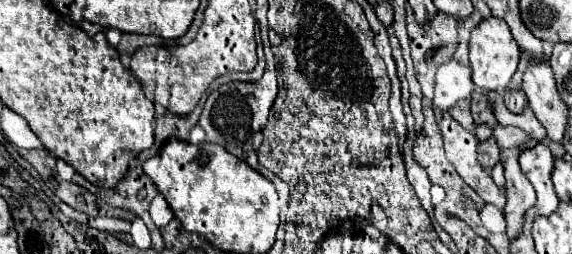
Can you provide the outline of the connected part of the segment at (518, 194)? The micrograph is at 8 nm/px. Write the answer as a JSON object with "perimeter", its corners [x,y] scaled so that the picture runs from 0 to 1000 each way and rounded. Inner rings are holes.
{"perimeter":[[[918,559],[914,575],[876,591],[876,638],[883,661],[886,701],[886,811],[883,811],[883,866],[886,866],[886,929],[900,937],[914,898],[914,843],[921,819],[935,803],[935,748],[928,717],[907,661],[907,606],[939,559]]]}

